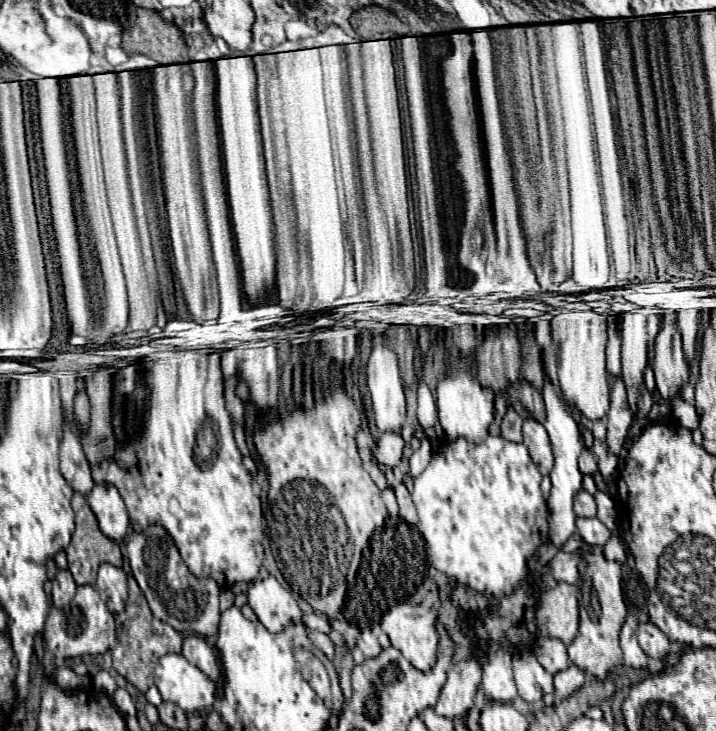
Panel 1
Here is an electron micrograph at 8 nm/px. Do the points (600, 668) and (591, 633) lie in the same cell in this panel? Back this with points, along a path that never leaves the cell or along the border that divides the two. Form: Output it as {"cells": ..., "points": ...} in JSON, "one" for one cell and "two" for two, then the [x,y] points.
{"cells":"one","points":[[608,657]]}

